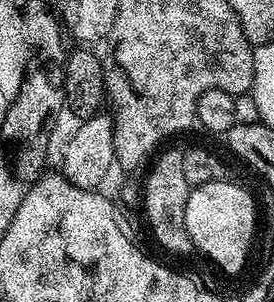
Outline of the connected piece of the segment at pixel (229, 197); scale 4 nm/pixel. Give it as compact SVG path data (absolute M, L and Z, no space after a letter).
M232 181L193 187L186 208L186 228L193 245L202 249L226 274L241 272L250 254L250 241L254 238L254 198Z

